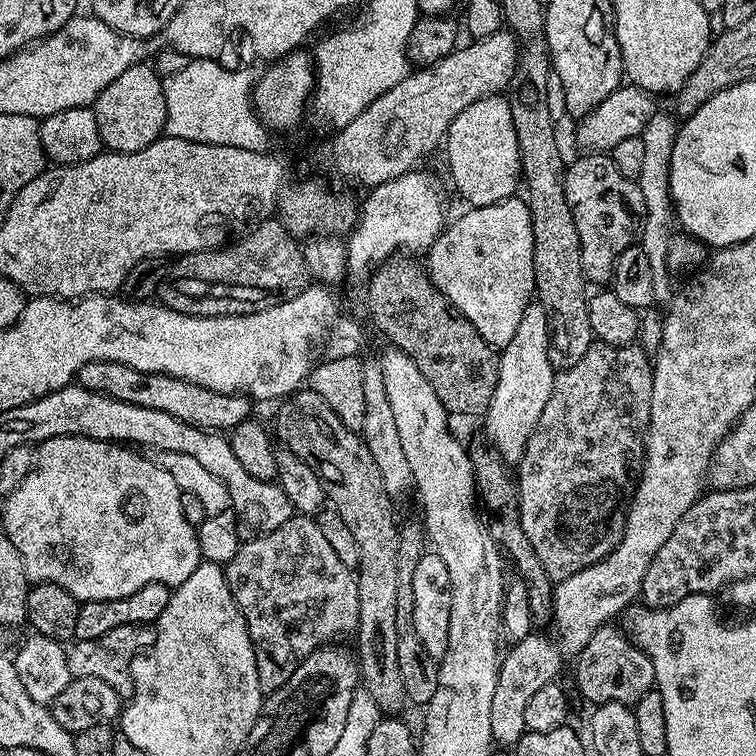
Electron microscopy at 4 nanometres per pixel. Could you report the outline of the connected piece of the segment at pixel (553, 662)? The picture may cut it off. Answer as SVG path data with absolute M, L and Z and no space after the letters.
M533 630L526 638L515 641L511 647L508 654L505 657L503 655L494 686L494 702L490 706L490 730L497 745L515 746L526 731L526 702L530 702L530 697L537 690L542 690L542 686L553 683L559 677L556 675L564 664L564 656L560 653L559 646L552 644L551 638L543 636L540 630Z

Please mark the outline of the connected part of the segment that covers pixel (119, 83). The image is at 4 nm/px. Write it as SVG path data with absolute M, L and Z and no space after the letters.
M151 63L135 64L130 70L118 74L102 94L98 94L94 105L96 129L100 132L100 143L109 152L137 152L160 139L167 120L164 80Z

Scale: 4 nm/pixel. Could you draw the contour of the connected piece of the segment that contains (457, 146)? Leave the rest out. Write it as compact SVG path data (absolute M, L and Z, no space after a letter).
M503 95L487 96L466 106L448 127L447 144L448 168L465 205L481 208L517 195L522 180L520 151L514 134L514 118Z

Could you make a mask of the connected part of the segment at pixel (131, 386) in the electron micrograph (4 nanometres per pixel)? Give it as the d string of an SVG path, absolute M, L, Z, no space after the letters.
M95 360L82 366L78 383L91 392L100 392L103 396L130 402L134 406L162 410L166 414L174 414L174 418L178 418L190 426L209 430L237 428L243 420L249 419L251 412L248 411L254 407L253 401L244 394L206 390L202 386L179 380L173 376L160 376L157 372L139 372L130 366L109 360Z

